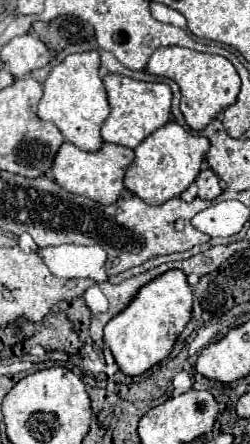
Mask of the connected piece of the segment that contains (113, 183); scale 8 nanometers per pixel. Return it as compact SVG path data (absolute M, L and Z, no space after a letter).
M64 142L62 148L58 150L58 156L54 158L52 174L54 174L56 184L72 194L92 198L100 204L114 204L126 190L124 174L132 162L134 162L134 150L130 150L126 146L104 142L98 152L84 152L80 148L76 148L74 144Z

